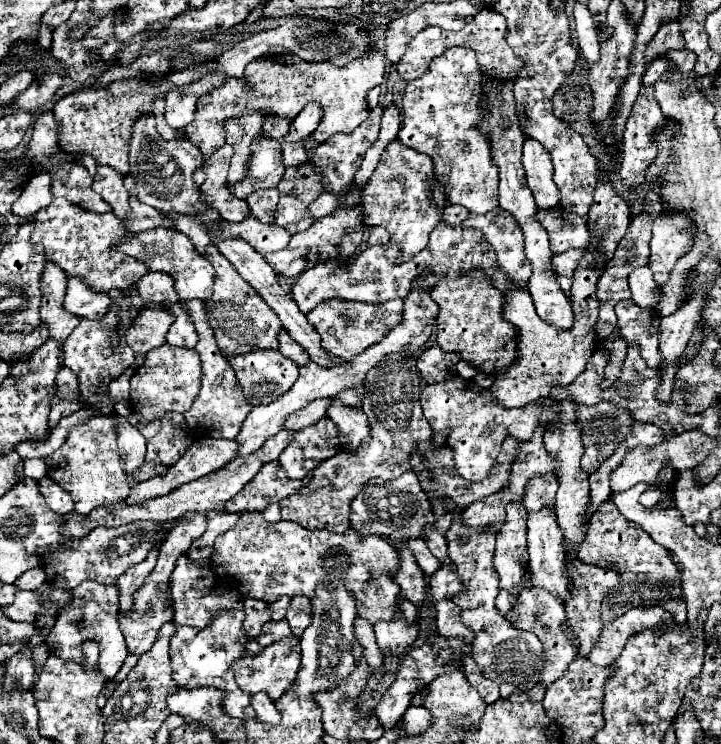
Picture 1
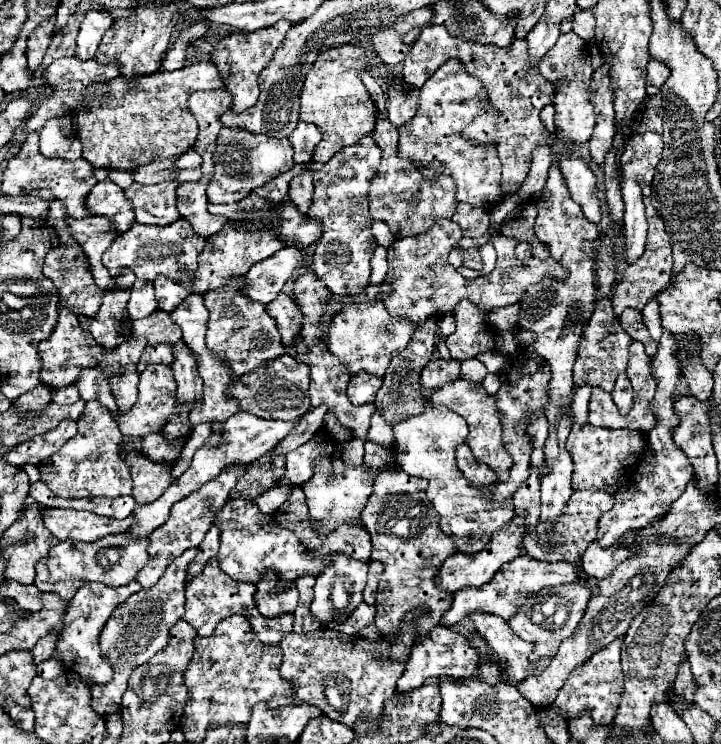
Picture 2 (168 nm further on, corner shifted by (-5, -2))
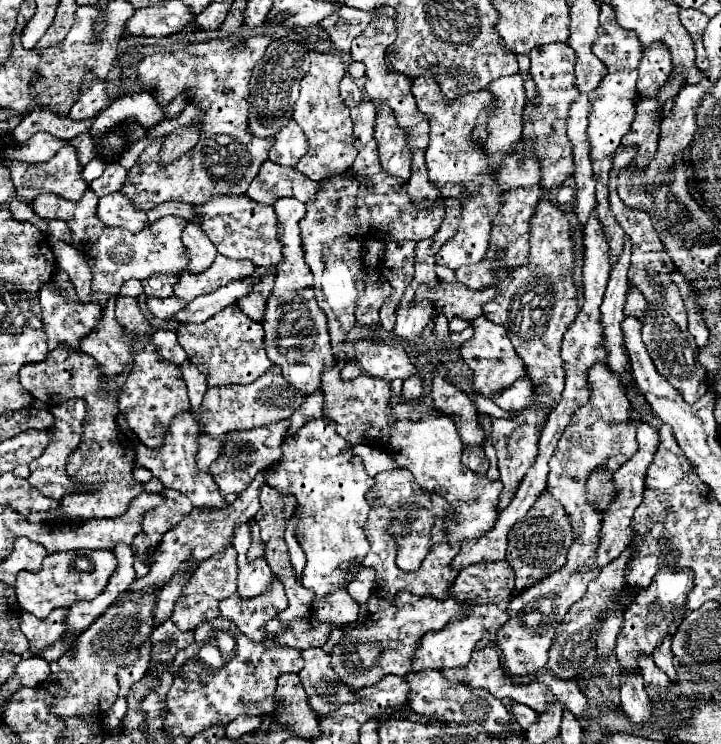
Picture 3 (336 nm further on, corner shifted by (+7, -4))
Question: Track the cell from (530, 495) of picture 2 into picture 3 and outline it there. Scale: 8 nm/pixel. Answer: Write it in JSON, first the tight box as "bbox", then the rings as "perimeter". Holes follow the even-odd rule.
{"bbox":[492,398,546,506],"perimeter":[[[530,398],[528,408],[518,418],[492,418],[492,444],[498,452],[498,470],[500,470],[500,480],[504,484],[500,506],[510,504],[522,476],[532,466],[532,460],[536,458],[536,452],[538,452],[538,436],[540,436],[538,432],[544,420],[546,420],[546,412],[540,408],[534,408],[534,398]]]}

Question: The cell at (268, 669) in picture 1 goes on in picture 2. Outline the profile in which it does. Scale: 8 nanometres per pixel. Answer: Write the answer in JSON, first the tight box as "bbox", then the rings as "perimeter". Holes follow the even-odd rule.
{"bbox":[280,628,404,728],"perimeter":[[[326,628],[302,634],[290,632],[282,638],[280,648],[284,654],[280,674],[298,684],[294,704],[306,702],[318,706],[330,720],[342,722],[348,728],[354,728],[358,718],[376,726],[384,702],[396,694],[396,682],[404,672],[404,662],[392,662],[388,658],[386,642],[370,642]]]}

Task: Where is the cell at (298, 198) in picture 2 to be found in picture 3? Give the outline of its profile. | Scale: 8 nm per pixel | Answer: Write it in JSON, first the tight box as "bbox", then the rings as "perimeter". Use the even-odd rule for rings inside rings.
{"bbox":[264,198,336,396],"perimeter":[[[278,198],[274,202],[274,210],[278,216],[278,238],[284,244],[284,260],[276,266],[276,280],[266,302],[264,314],[264,332],[266,332],[266,354],[268,358],[282,368],[282,376],[308,396],[320,390],[322,372],[336,366],[330,346],[330,334],[324,312],[316,306],[312,292],[312,272],[304,262],[304,250],[300,240],[298,222],[306,214],[306,206],[296,198]],[[320,312],[320,316],[318,316]]]}

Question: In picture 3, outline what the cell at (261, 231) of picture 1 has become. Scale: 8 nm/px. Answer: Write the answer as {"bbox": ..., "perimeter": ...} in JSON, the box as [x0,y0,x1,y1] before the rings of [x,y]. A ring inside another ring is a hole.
{"bbox":[174,256,254,302],"perimeter":[[[216,256],[216,260],[206,268],[204,272],[182,272],[180,280],[176,282],[174,294],[184,300],[192,302],[196,296],[214,292],[216,288],[228,284],[230,280],[238,280],[244,276],[250,276],[254,272],[254,264],[250,260],[232,260],[226,256]]]}

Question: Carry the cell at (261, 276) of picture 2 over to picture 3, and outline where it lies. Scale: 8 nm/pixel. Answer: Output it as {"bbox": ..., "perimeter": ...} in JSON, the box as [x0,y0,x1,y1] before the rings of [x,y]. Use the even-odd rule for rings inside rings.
{"bbox":[172,276,258,324],"perimeter":[[[246,276],[244,280],[232,280],[232,284],[226,284],[224,288],[218,288],[212,294],[204,294],[198,296],[196,300],[188,302],[186,308],[182,308],[178,314],[172,316],[172,320],[178,322],[194,322],[194,324],[202,324],[208,318],[212,318],[214,314],[218,314],[220,310],[224,310],[226,306],[236,304],[236,300],[240,300],[240,296],[248,294],[248,288],[252,288],[252,284],[256,284],[258,278]]]}

